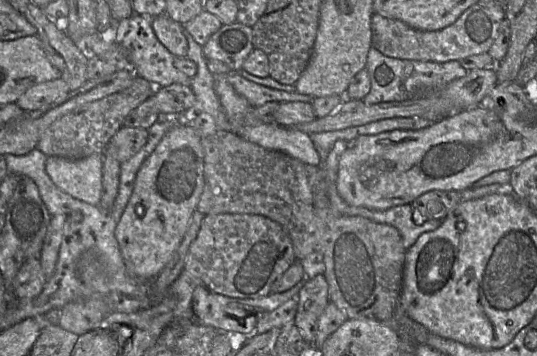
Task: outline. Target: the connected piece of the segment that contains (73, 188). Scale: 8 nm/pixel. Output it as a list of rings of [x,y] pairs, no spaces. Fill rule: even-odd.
[[[102,155],[73,160],[49,156],[45,170],[53,183],[74,199],[99,205],[102,194]]]

